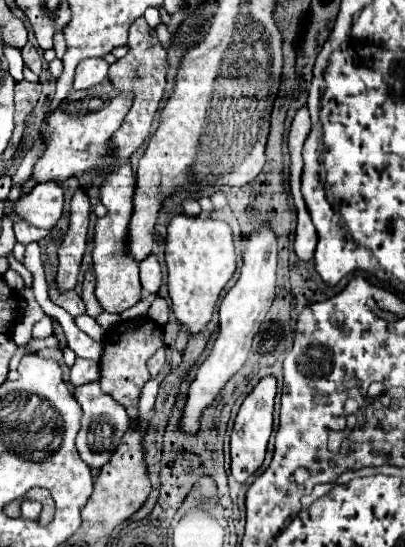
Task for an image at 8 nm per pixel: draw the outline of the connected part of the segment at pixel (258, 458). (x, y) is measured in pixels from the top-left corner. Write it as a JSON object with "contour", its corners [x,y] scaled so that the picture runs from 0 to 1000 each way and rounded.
{"contour":[[[657,687],[637,698],[637,706],[602,728],[583,771],[578,771],[578,786],[568,797],[568,830],[573,830],[573,870],[588,881],[607,881],[617,870],[627,870],[637,863],[637,856],[652,845],[652,830],[657,830],[657,812],[662,801],[672,793],[672,753],[677,753],[677,724],[681,724],[681,691]]]}

